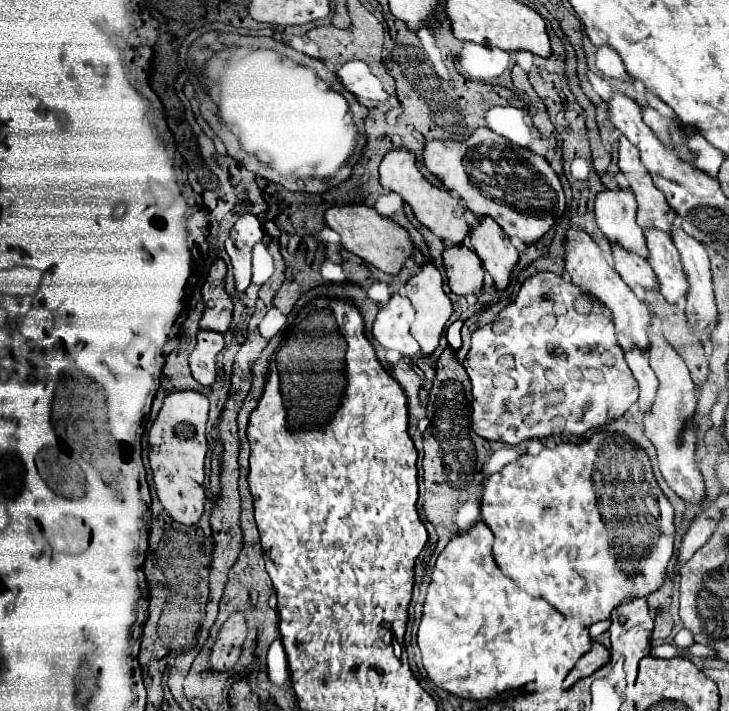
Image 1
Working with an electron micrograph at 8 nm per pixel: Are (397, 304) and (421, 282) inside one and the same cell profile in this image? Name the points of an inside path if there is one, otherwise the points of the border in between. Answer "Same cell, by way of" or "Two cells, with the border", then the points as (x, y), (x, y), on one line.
Two cells, with the border (402, 291), (403, 294), (410, 298), (410, 301), (413, 303), (413, 310), (415, 310), (416, 320), (413, 320), (411, 332), (419, 343), (419, 353)

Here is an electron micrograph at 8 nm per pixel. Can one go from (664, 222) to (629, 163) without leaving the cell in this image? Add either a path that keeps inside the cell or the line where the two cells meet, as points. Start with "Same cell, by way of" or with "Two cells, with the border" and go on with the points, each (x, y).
Same cell, by way of (643, 191)

